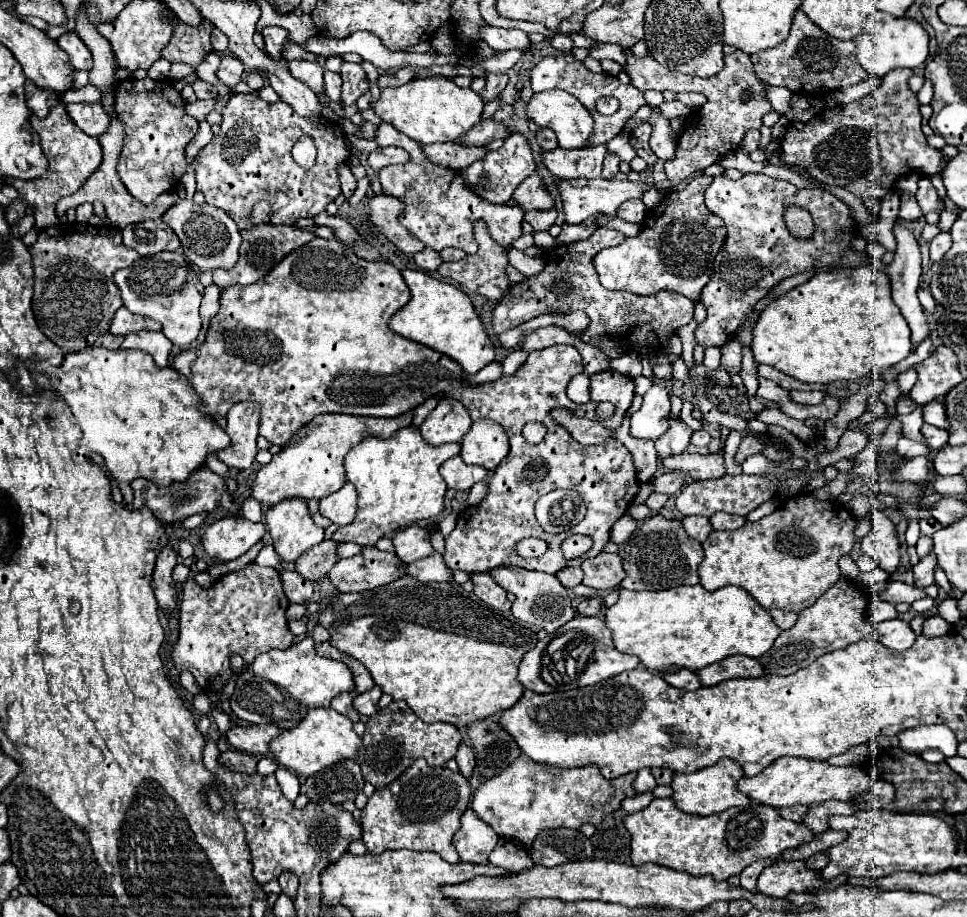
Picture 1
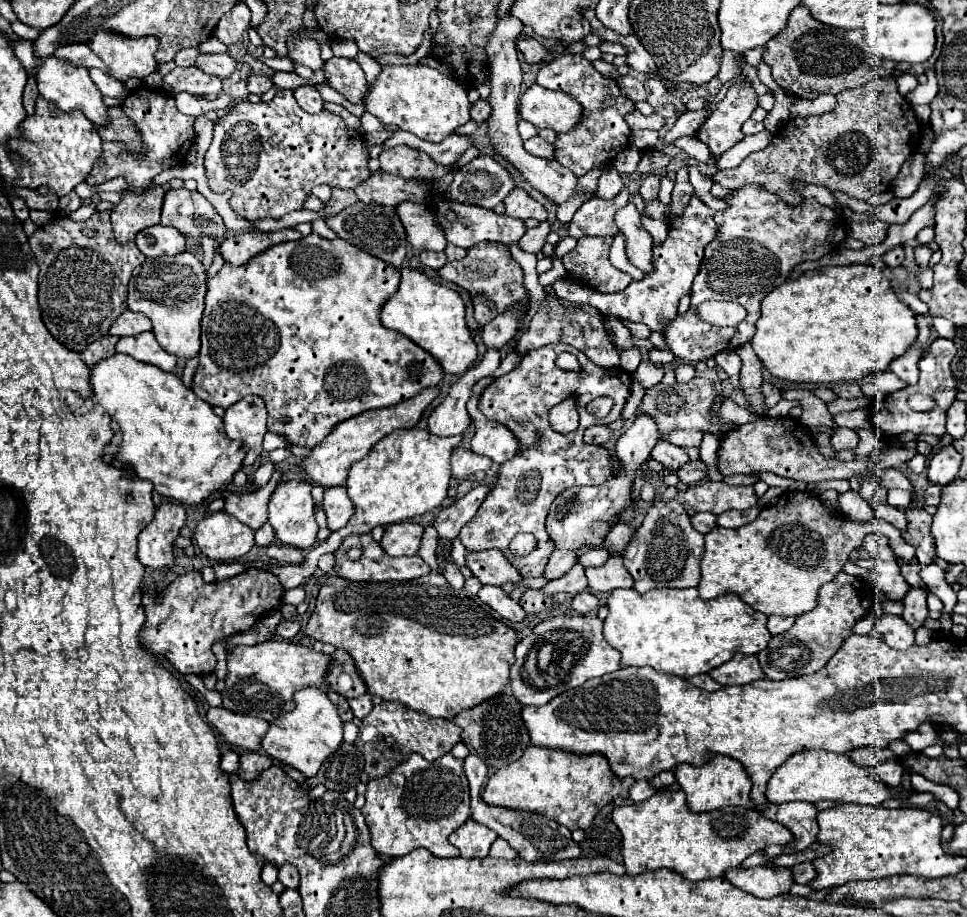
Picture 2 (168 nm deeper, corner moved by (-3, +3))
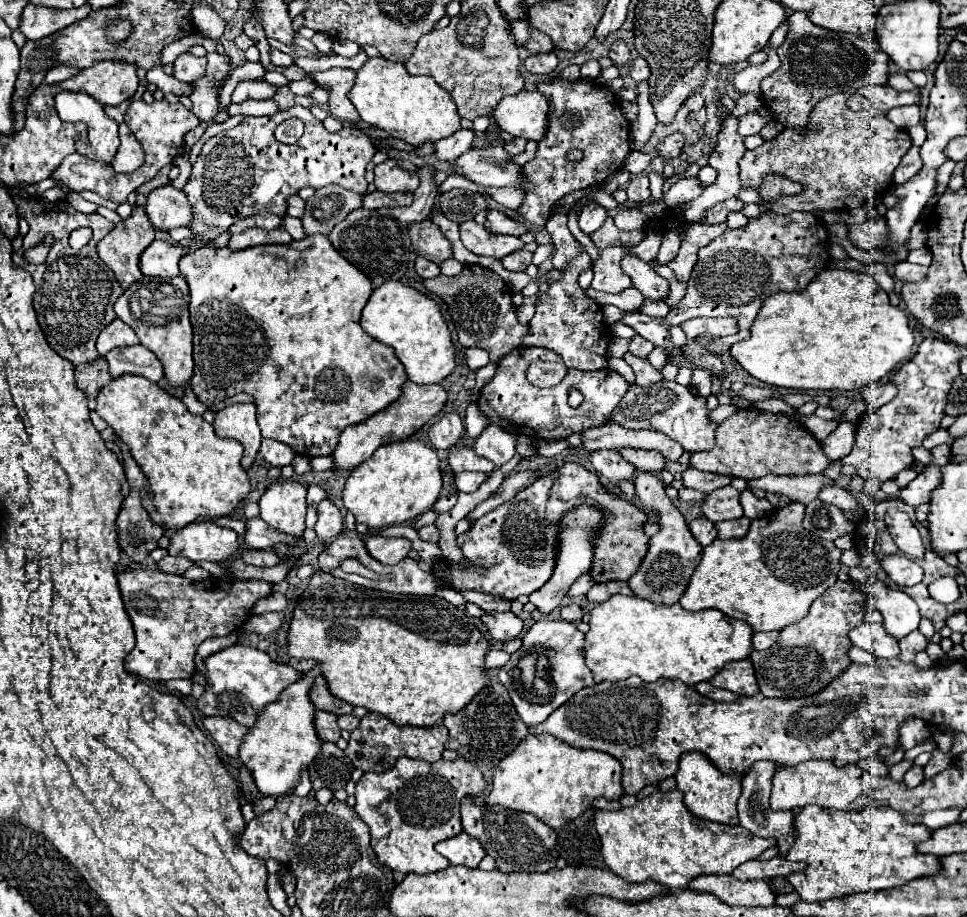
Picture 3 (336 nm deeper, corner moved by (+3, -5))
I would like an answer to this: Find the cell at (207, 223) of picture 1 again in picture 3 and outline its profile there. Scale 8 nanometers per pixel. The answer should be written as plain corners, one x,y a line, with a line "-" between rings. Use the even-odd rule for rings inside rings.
171,185
151,191
147,197
145,209
153,227
159,231
169,231
175,227
189,227
193,219
191,203
183,195
183,191
177,191

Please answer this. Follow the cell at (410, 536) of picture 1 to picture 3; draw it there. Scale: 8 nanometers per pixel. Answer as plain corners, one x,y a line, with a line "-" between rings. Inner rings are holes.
377,535
377,537
369,537
365,545
367,545
369,553
379,563
385,563
385,565
399,563
413,549
411,541
405,537
381,537
381,535

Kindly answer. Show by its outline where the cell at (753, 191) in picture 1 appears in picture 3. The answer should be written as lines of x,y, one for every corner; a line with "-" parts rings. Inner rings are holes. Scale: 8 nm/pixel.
763,211
759,217
749,219
749,223
741,229
727,229
723,235
719,235
717,239
713,239
709,245
705,245
699,251
699,261
693,267
691,279
687,281
687,293
681,299
681,303
669,311
667,319
655,319
655,317
647,317
647,315
639,315
639,313
625,313
623,323
633,327
641,337
649,339
653,345
665,349
669,359
679,359
683,357
685,347
675,347
671,341
671,333
669,329
691,319
697,315
705,315
705,317
735,317
739,321
739,333
733,337
699,337
699,343
703,343
703,347
707,347
707,351
711,351
713,355
723,355
729,353
731,345
737,341
743,341
749,337
749,329
751,323
755,321
759,309
763,307
763,301
777,293
777,291
801,291
807,287
807,283
811,283
811,279
815,279
815,275
819,275
823,269
829,267
831,257
827,253
829,247
829,231
825,227
825,223
807,211
797,211
797,213
789,213
789,215
777,215
771,211

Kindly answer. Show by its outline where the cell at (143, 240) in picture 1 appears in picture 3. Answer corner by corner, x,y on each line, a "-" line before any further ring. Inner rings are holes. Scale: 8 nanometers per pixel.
155,239
141,255
139,267
143,275
159,275
163,279
171,279
179,275
179,261
183,257
183,247
181,245
171,245
169,241

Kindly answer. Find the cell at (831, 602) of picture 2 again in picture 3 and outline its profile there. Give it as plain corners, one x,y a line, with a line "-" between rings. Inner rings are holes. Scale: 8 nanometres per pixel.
837,581
833,587
829,587
811,603
809,613
801,621
779,633
775,645
771,645
767,651
753,651
749,655
761,693
765,697
805,697
827,687
829,681
851,663
847,657
847,649
851,645
847,635
853,627
863,623
865,611
867,593
859,583

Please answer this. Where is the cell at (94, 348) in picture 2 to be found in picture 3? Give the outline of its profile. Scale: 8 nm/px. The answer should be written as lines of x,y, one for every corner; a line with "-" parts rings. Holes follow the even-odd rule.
101,355
95,363
81,363
75,367
75,379
77,379
77,385
87,393
87,397
93,399
97,397
99,389
111,381
111,375
109,375
109,367
107,367
107,359

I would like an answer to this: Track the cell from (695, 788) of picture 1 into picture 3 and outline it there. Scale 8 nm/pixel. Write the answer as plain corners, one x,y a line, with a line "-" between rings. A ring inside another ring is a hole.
685,753
679,763
679,771
675,775
677,789
685,795
687,809
709,821
737,825
737,799
741,795
741,779
735,775
723,775
703,753

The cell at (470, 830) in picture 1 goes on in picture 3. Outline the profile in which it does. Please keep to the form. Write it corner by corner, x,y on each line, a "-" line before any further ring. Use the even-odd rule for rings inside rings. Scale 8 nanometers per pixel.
461,831
459,835
437,843
435,847
443,857
449,859
451,865
465,865
465,867
479,867
481,859
485,857
485,849
479,839

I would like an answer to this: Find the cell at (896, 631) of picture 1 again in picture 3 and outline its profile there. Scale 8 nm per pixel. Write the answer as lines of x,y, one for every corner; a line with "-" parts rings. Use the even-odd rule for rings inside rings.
863,623
849,633
849,641
875,657
899,657
899,641
891,639
883,625
877,623

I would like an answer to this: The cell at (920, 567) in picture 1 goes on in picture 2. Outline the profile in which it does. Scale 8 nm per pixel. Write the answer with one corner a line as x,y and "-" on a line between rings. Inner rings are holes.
911,589
909,595
905,597
905,609
903,609
903,619
913,627
919,629
923,627
925,619
927,619
927,603
925,603
925,589

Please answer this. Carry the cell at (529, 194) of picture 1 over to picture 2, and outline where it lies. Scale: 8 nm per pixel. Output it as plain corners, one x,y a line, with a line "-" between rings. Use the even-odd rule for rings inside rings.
513,189
513,191
505,197
503,205
505,205
505,215
515,217
515,219
521,219
521,221
525,221
525,219
529,219
529,217
533,217
533,219
537,219
537,221
545,221
545,219
547,219
545,207
539,205
533,197
529,197
529,195
527,195
525,191
521,191
521,189

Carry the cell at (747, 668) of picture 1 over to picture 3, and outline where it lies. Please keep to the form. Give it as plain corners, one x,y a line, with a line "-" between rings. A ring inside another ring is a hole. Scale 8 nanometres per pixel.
749,659
727,663
713,679
711,685
733,691
737,695
757,695
757,679
753,675
753,665

